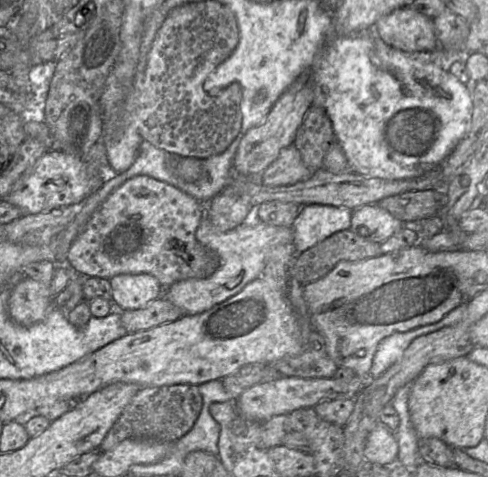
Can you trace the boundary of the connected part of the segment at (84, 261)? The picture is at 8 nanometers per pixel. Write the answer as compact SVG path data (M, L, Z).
M137 176L131 178L124 182L116 190L114 190L103 202L103 204L93 213L93 215L85 225L84 229L72 242L67 252L66 264L70 267L70 269L73 272L82 275L83 277L99 277L111 279L121 274L149 274L154 276L159 281L163 289L166 289L172 284L185 279L208 278L218 269L219 258L214 252L202 246L196 240L195 236L199 224L201 223L203 217L206 215L206 205L207 204L201 203L200 201L187 195L179 189L166 183L155 180L153 178L147 176Z

